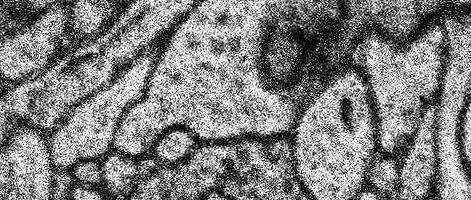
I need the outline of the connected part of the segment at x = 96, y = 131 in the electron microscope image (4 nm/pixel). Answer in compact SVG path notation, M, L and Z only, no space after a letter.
M153 55L137 56L135 60L128 62L128 66L120 70L120 74L116 74L116 78L112 78L112 82L108 82L108 86L104 86L104 90L96 90L92 98L84 98L80 106L72 109L48 133L48 154L55 170L62 170L62 168L71 170L81 161L93 159L101 161L103 156L111 152L116 138L116 126L120 123L120 118L124 118L124 110L140 102L148 86L148 78L152 78L153 65Z

